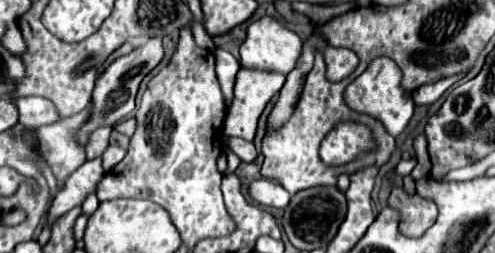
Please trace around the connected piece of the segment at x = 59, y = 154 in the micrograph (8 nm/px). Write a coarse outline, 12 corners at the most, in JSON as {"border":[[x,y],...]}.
{"border":[[89,109],[37,127],[47,163],[63,185],[67,173],[85,163],[71,141]]}

